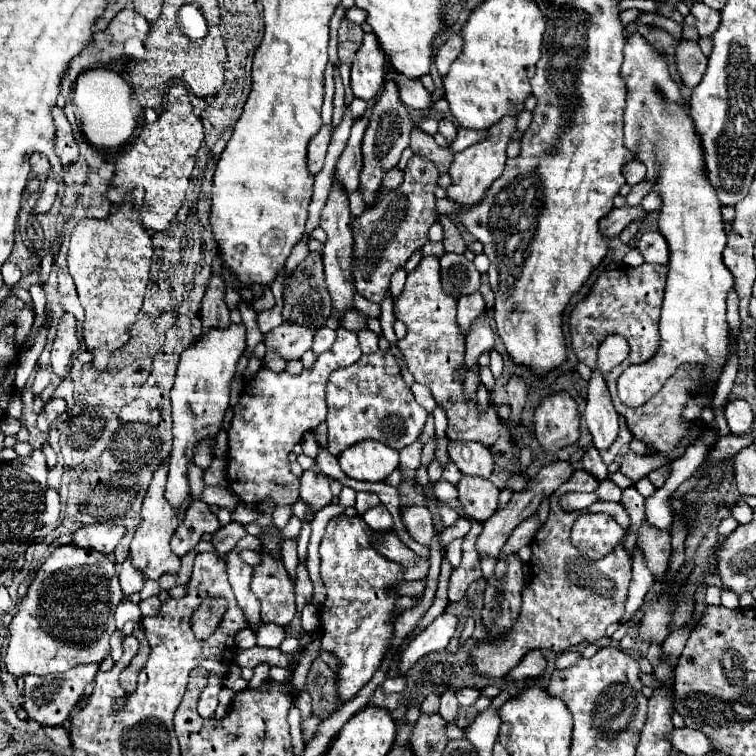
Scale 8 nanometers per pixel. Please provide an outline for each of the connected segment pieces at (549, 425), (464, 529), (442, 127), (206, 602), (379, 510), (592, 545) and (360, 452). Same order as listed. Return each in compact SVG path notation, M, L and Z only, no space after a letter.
M565 391L545 397L535 411L533 429L541 447L551 453L577 443L581 423L575 399Z
M460 517L459 520L451 527L447 527L441 534L439 543L441 549L445 549L447 545L456 538L465 537L471 528L471 521Z
M443 117L441 121L438 123L438 132L449 141L449 145L453 143L453 139L455 139L455 135L457 135L457 129L455 129L455 125L453 125L453 121L449 121L447 117Z
M207 597L203 599L201 607L193 613L193 633L195 639L205 641L213 635L213 631L219 627L223 615L227 611L227 601L223 597Z
M377 505L377 507L369 509L363 515L363 521L369 523L371 529L375 529L375 531L391 531L393 529L393 517L385 505Z
M585 513L579 515L577 523L571 531L571 543L581 551L581 555L589 559L601 559L613 547L625 539L625 531L619 527L619 523L601 513Z
M361 441L337 457L343 473L357 481L385 481L399 465L399 451L377 441Z

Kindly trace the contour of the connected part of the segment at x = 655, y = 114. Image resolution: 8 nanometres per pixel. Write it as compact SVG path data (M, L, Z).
M633 33L625 43L625 61L621 71L629 89L625 107L625 145L645 163L647 179L657 179L653 189L659 191L663 199L659 231L671 249L659 321L661 347L655 357L641 365L627 367L619 377L619 397L623 405L631 407L649 401L653 391L659 391L685 363L703 367L703 375L689 389L691 397L717 385L727 359L729 327L725 321L725 299L733 287L733 275L721 257L727 245L721 205L717 203L717 193L703 171L703 151L689 115L689 103L671 79L665 57L657 53L645 37Z

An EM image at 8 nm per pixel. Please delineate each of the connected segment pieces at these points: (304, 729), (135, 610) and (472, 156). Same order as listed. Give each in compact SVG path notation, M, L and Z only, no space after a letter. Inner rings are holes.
M309 715L307 719L301 719L301 735L303 735L305 745L309 745L309 741L313 739L319 723L321 723L321 717L317 717L317 715Z
M124 598L117 606L115 611L115 622L117 630L122 629L123 624L127 621L140 622L142 618L141 611L137 604L132 603Z
M505 117L501 123L497 123L497 127L489 129L489 139L485 139L477 145L471 145L469 149L465 149L461 153L455 153L455 159L449 167L451 185L447 187L447 199L455 201L459 207L463 207L463 211L481 203L481 199L485 197L491 183L505 169L505 161L507 161L505 147L507 147L507 141L509 141L513 131L515 131L515 117Z

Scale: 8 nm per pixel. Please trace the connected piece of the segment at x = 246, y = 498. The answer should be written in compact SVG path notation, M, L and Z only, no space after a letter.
M339 327L337 341L325 353L321 353L311 369L301 371L299 375L291 375L287 371L273 373L271 369L260 369L259 373L249 383L247 389L235 407L235 415L229 429L229 485L231 491L241 499L245 505L259 505L265 499L271 499L275 505L293 505L299 499L299 477L295 477L289 469L289 453L301 441L303 433L315 429L325 421L327 407L325 407L325 383L329 375L339 369L353 365L361 357L361 347L357 343L357 335Z

